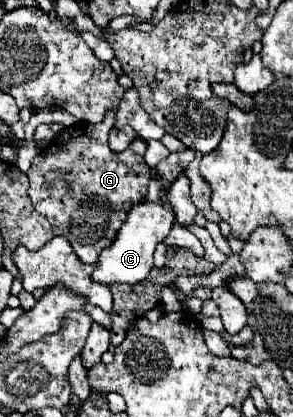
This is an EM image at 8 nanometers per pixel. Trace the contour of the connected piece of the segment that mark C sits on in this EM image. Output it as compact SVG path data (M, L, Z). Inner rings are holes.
M143 201L137 207L133 207L133 211L129 211L129 215L127 215L125 225L117 233L113 247L109 247L101 253L101 259L93 271L93 281L101 283L101 285L109 285L109 287L113 283L135 285L135 283L143 281L149 275L149 271L153 269L153 251L165 239L165 235L169 235L173 221L175 221L173 211L165 209L161 201L157 201L157 203Z

